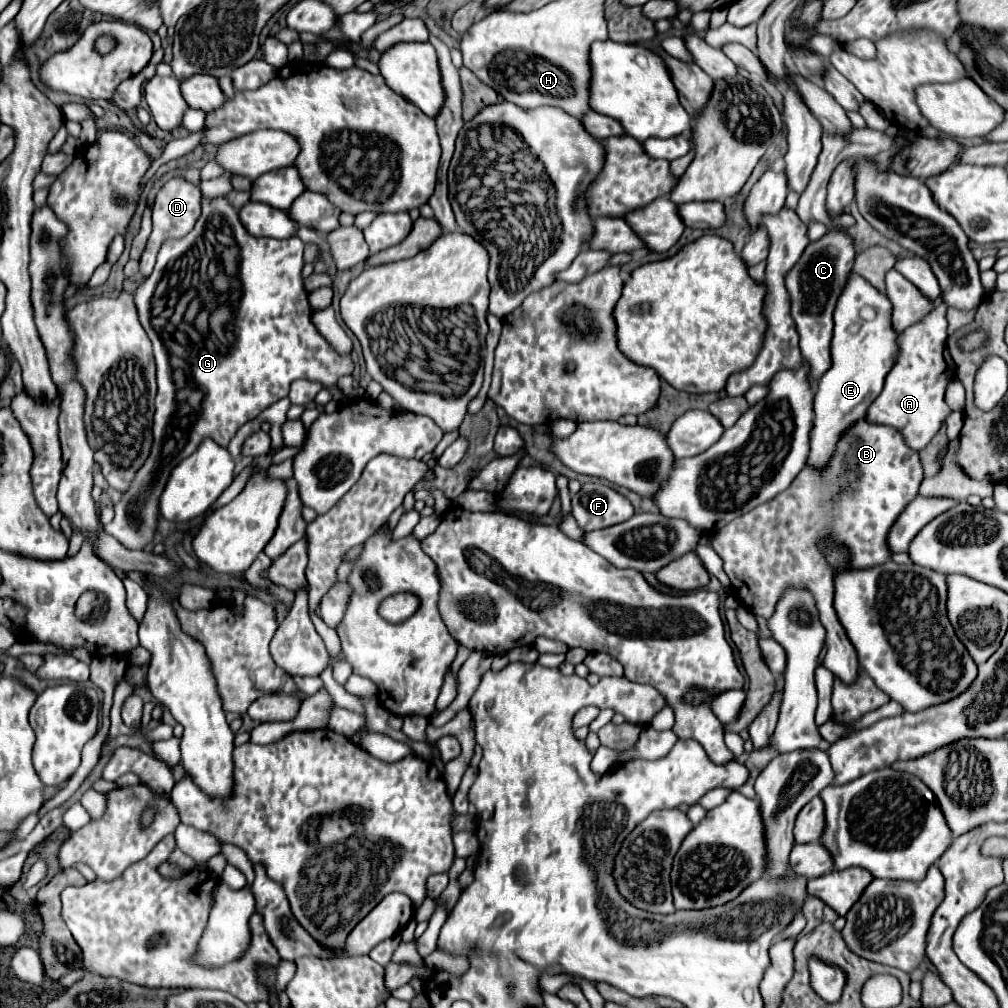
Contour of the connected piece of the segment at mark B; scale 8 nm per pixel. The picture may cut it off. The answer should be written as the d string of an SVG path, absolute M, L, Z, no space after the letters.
M865 419L855 423L855 427L847 429L843 439L839 441L837 453L833 455L829 467L823 473L815 473L809 467L805 467L791 487L783 493L779 493L775 499L755 507L755 511L749 511L747 515L741 515L739 519L731 521L723 531L715 535L711 541L711 547L723 561L723 569L731 581L731 589L737 599L757 617L769 619L775 611L775 603L783 595L783 589L787 587L807 587L817 599L817 607L821 613L821 623L827 629L827 655L823 659L823 667L829 669L841 683L853 685L859 677L859 663L855 659L855 649L851 643L847 643L847 635L843 635L843 627L839 627L839 619L833 611L833 571L827 567L827 561L823 557L823 551L817 547L817 541L825 535L833 535L835 539L847 543L849 547L849 567L873 567L889 557L887 549L887 533L899 513L917 497L919 485L923 481L923 469L919 463L919 455L911 451L901 433L893 427L885 425L871 425Z

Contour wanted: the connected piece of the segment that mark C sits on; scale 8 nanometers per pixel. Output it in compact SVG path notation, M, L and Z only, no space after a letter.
M829 229L827 235L815 243L809 243L797 265L789 271L785 283L791 295L791 315L799 333L799 347L805 363L809 365L811 385L831 367L829 345L833 337L833 309L839 299L839 293L847 281L847 275L853 269L855 249L853 239L841 229Z

